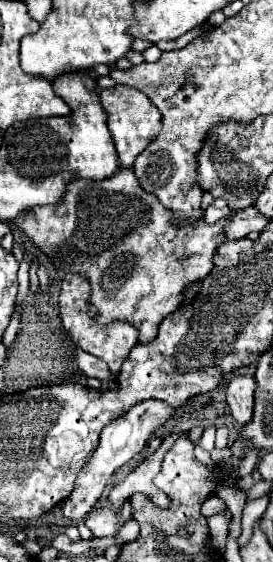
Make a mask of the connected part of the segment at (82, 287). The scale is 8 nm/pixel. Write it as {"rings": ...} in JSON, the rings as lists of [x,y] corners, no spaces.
{"rings":[[[66,274],[66,278],[62,280],[62,292],[60,292],[62,324],[64,324],[66,332],[72,334],[72,338],[76,340],[76,344],[82,350],[104,360],[110,368],[110,374],[118,376],[122,362],[128,358],[132,346],[138,342],[138,330],[130,322],[122,322],[122,320],[114,320],[102,328],[94,328],[94,318],[90,318],[88,310],[86,310],[90,306],[90,294],[92,294],[92,286],[84,274]]]}

